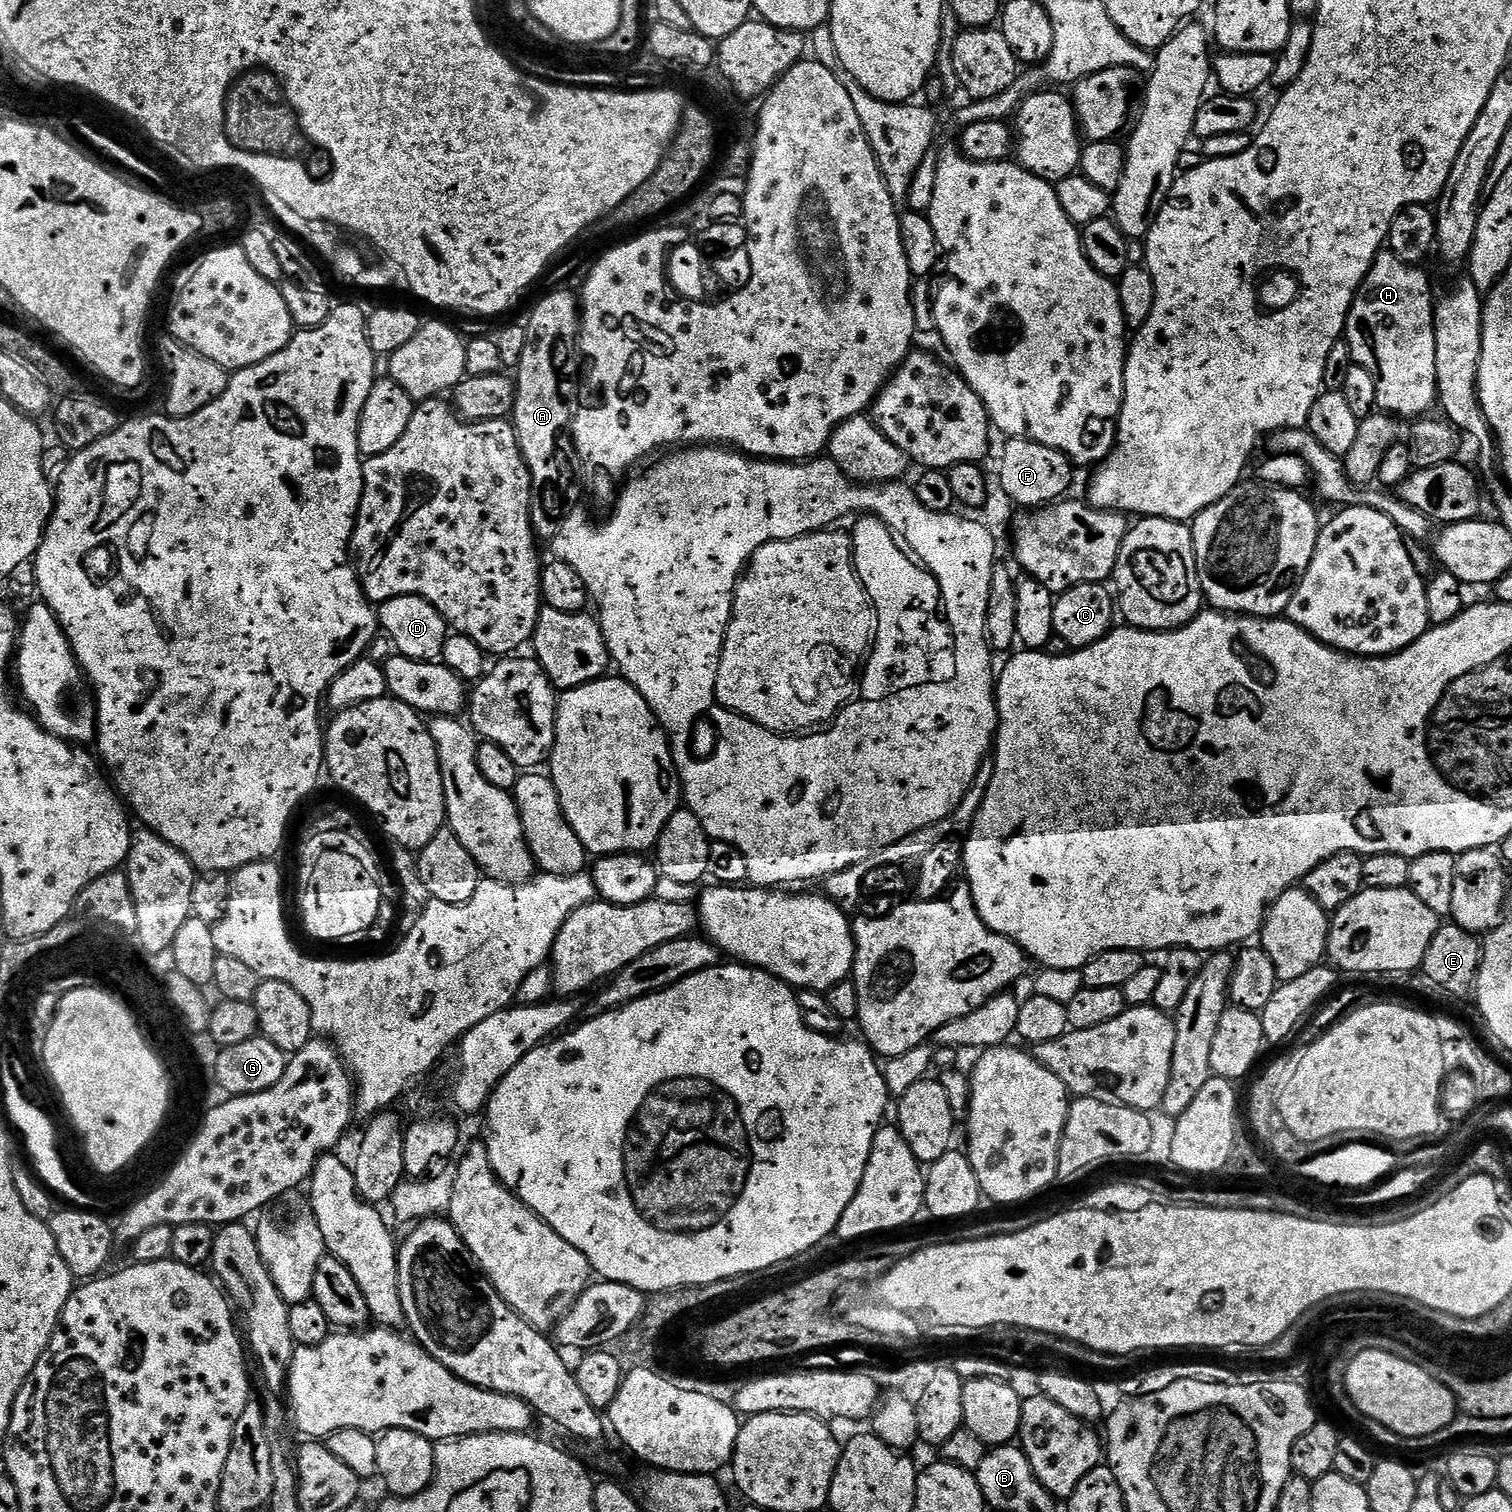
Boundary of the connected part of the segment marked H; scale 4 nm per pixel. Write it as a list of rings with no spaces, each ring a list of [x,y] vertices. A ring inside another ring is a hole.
[[[1381,250],[1374,258],[1344,323],[1343,339],[1347,340],[1352,363],[1370,370],[1378,386],[1377,409],[1389,416],[1420,418],[1437,407],[1436,371],[1434,370],[1434,295],[1432,284],[1423,267],[1402,262],[1393,252]]]

